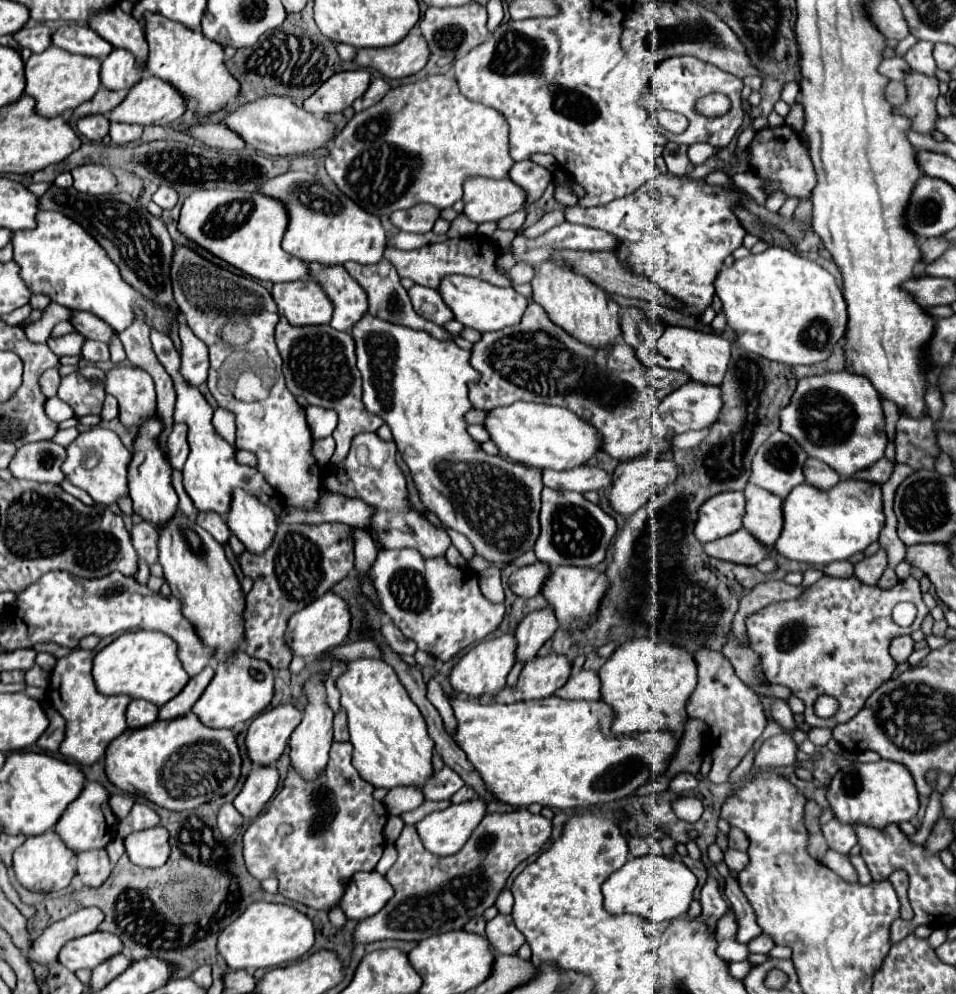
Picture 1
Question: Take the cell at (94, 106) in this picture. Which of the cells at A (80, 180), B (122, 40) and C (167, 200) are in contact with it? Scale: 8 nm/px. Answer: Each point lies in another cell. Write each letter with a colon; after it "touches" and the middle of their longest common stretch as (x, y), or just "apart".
A: apart
B: apart
C: apart

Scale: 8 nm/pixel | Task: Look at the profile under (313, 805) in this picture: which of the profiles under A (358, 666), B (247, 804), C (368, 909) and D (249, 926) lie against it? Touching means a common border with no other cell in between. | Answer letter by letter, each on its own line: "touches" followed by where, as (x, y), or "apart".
A: touches (357, 769)
B: touches (263, 809)
C: touches (350, 880)
D: touches (293, 904)

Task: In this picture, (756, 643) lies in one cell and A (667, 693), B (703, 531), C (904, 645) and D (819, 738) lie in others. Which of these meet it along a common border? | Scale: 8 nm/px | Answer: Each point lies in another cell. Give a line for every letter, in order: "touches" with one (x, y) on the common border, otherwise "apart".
A: apart
B: apart
C: touches (889, 645)
D: touches (819, 726)

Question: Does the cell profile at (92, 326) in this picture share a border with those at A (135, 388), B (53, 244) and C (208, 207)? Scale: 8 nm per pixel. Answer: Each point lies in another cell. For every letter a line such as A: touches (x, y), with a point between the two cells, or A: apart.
A: apart
B: touches (95, 316)
C: apart

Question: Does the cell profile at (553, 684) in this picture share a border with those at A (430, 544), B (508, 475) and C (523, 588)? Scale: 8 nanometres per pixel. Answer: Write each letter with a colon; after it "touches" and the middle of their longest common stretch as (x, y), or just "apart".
A: apart
B: apart
C: apart

